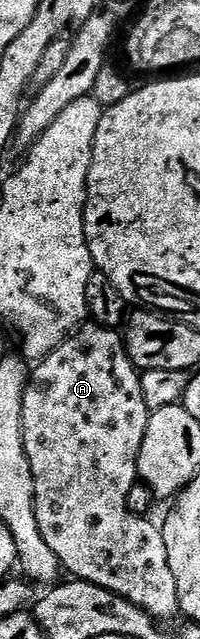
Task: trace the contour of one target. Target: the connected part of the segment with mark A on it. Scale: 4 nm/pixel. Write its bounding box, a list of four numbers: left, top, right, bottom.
[22,324,179,620]

